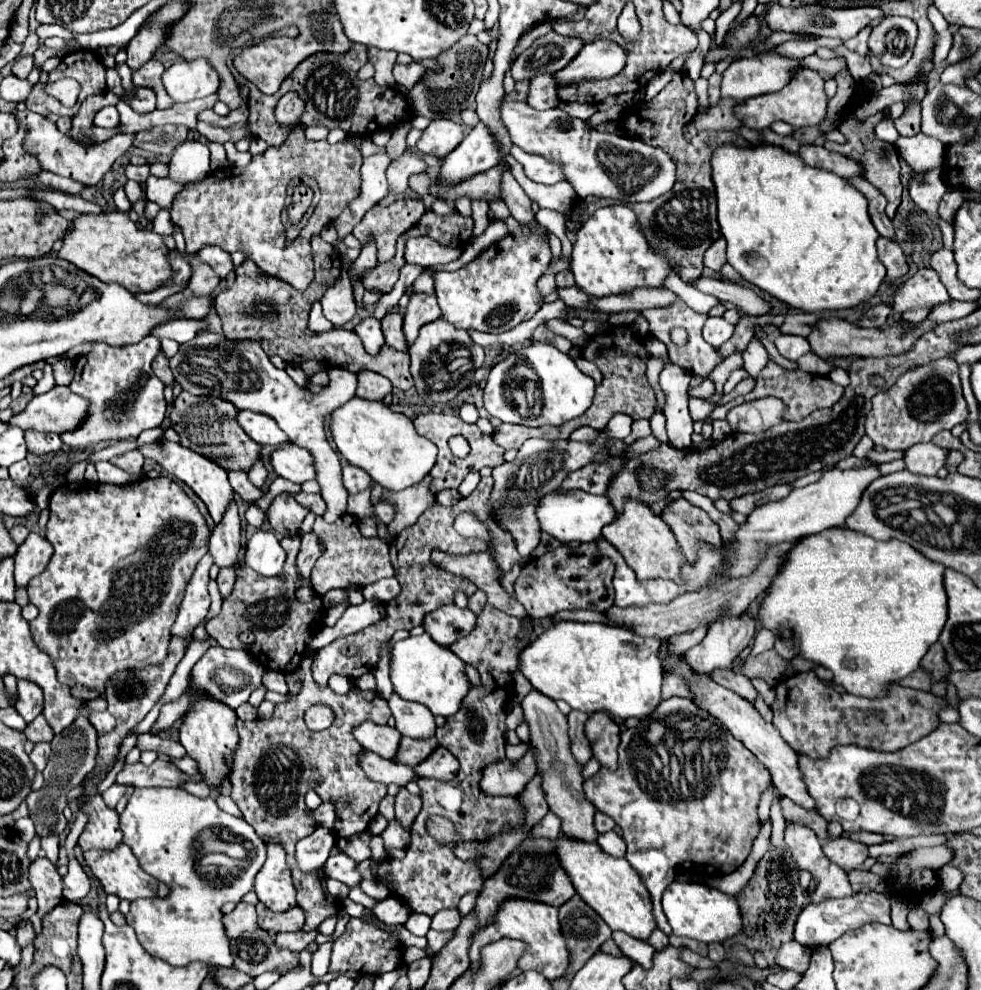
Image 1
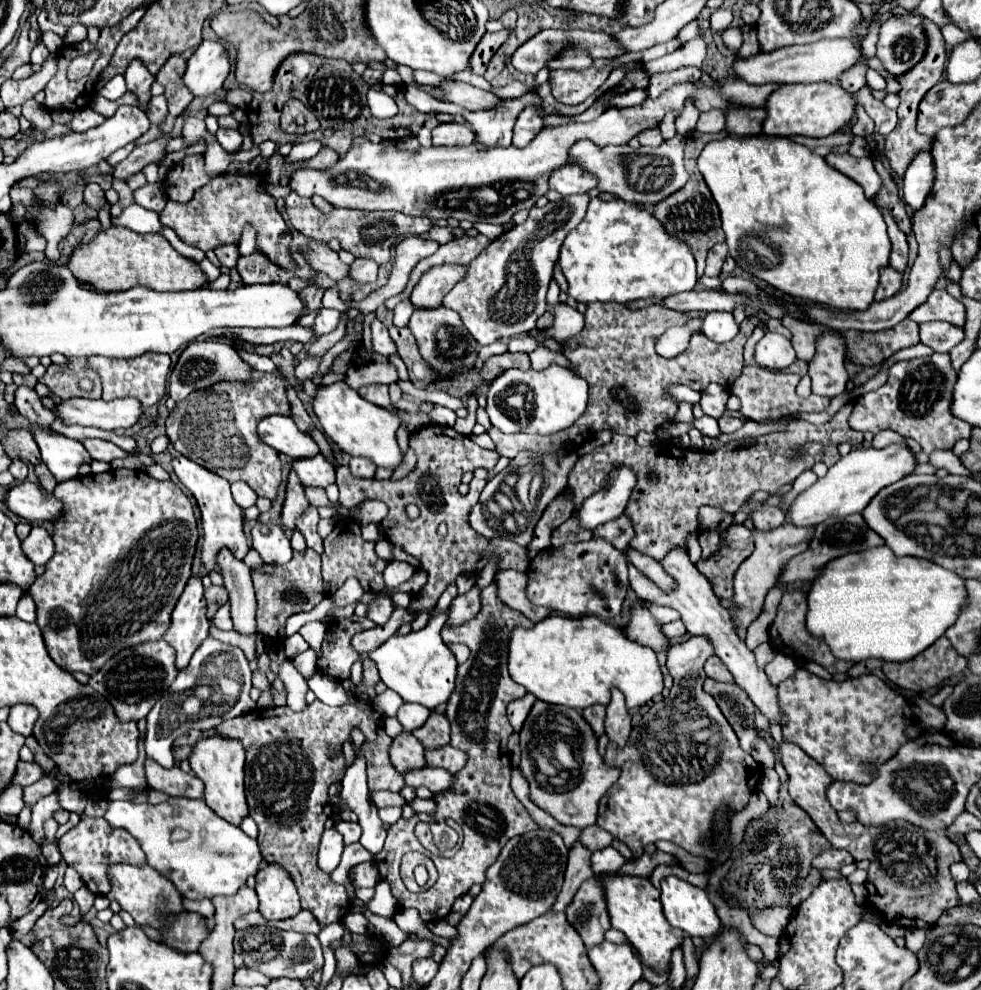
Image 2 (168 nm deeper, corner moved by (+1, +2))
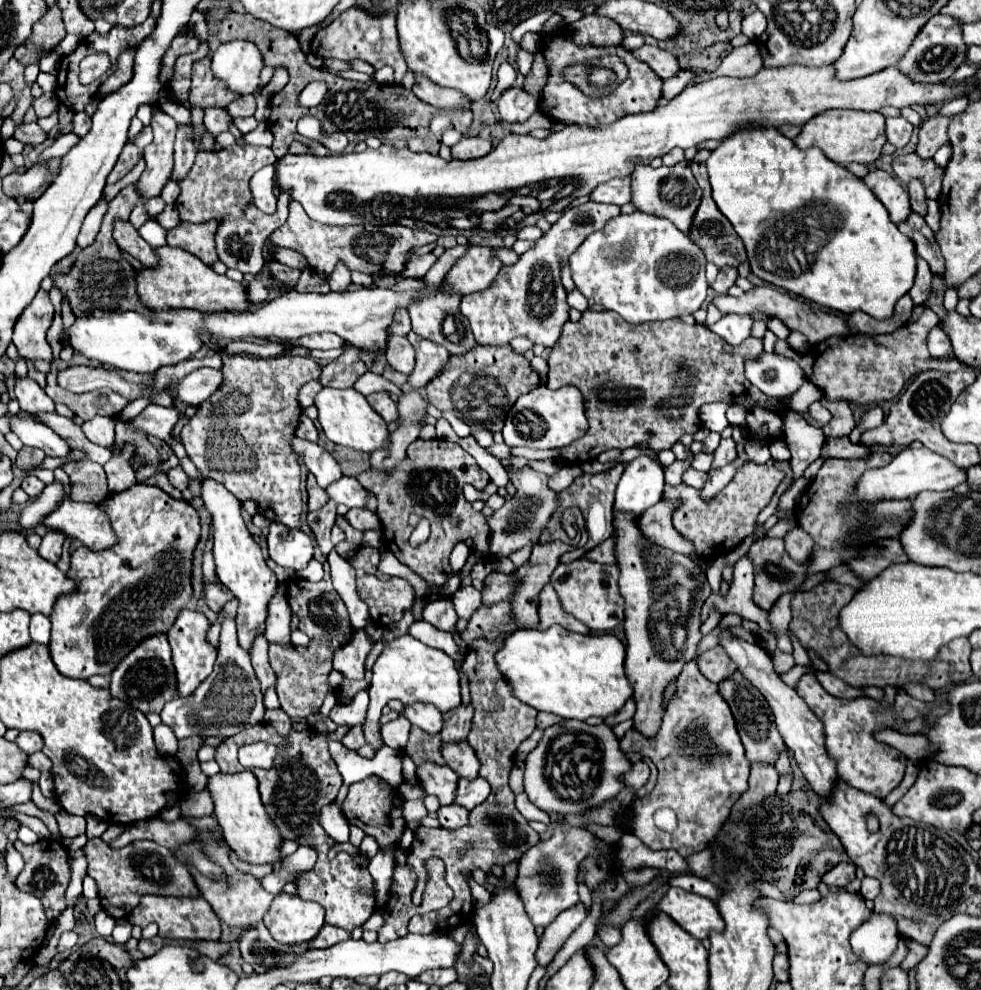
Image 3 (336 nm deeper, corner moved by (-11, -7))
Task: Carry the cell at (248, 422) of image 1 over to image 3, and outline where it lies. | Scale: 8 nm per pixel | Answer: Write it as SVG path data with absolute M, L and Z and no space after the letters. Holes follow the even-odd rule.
M294 437L292 447L296 449L296 453L300 453L308 471L316 475L316 481L322 489L326 489L328 485L332 485L334 481L338 481L342 477L342 471L340 471L340 465L336 463L336 459L320 445Z

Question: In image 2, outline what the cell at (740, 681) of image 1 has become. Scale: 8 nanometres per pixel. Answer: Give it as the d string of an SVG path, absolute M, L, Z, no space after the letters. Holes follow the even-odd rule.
M710 656L706 660L706 666L704 666L708 678L716 680L716 682L734 682L734 678L730 676L730 670L722 664L722 660L718 656Z

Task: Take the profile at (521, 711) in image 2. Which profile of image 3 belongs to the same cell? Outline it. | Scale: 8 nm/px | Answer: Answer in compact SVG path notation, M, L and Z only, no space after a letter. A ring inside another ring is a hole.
M538 713L538 719L536 719L536 727L540 729L546 729L546 727L552 727L560 723L563 719L552 713Z

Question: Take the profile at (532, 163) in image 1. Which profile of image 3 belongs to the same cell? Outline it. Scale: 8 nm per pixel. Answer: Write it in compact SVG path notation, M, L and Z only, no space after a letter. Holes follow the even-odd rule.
M630 177L626 179L612 179L590 195L592 201L598 203L614 203L614 205L626 205L632 201L632 191L630 191Z

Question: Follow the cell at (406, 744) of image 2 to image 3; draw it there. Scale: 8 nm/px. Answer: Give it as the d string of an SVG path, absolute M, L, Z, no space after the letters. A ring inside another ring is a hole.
M422 765L418 767L418 779L426 795L436 795L440 805L452 805L458 789L458 775L450 767L440 765Z

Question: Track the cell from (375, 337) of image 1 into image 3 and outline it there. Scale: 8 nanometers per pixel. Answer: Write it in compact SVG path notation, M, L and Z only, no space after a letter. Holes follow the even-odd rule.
M392 335L388 349L386 349L386 359L394 371L410 375L414 371L416 353L414 353L414 347L410 345L410 341L406 337Z

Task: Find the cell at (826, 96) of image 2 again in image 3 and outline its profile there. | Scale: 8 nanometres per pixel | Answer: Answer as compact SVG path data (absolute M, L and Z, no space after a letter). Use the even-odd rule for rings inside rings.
M832 109L828 113L820 113L820 117L814 117L808 121L808 125L802 127L800 137L796 139L796 145L800 149L808 147L818 147L824 151L824 155L838 163L838 165L848 165L848 163L864 163L870 165L882 155L882 147L886 143L886 125L884 125L884 115L880 113L860 113L860 111L844 111L844 109Z

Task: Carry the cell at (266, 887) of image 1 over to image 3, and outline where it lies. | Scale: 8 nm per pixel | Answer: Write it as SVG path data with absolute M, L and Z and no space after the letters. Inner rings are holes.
M280 893L264 915L264 923L278 943L308 945L324 925L324 909L300 897Z

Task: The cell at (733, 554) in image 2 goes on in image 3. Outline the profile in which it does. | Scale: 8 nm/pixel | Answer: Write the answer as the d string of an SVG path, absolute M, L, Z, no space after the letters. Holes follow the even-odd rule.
M764 537L760 541L756 541L750 547L750 557L752 557L752 565L754 565L754 575L756 575L756 587L754 587L754 601L770 611L774 607L774 603L784 595L784 593L796 593L800 591L800 587L806 581L806 567L796 563L784 549L784 541L782 539L770 539Z

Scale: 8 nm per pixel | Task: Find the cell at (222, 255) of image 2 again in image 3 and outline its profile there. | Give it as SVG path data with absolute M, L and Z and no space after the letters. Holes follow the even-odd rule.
M240 141L230 145L222 151L204 151L198 153L196 163L190 175L180 183L180 197L176 207L180 211L182 221L186 223L206 223L216 219L216 251L220 261L226 267L238 269L244 275L252 273L258 275L264 267L262 247L268 235L284 225L288 217L288 203L280 201L280 209L274 215L267 215L260 211L249 188L251 176L266 165L273 164L277 158L269 147L254 146Z

